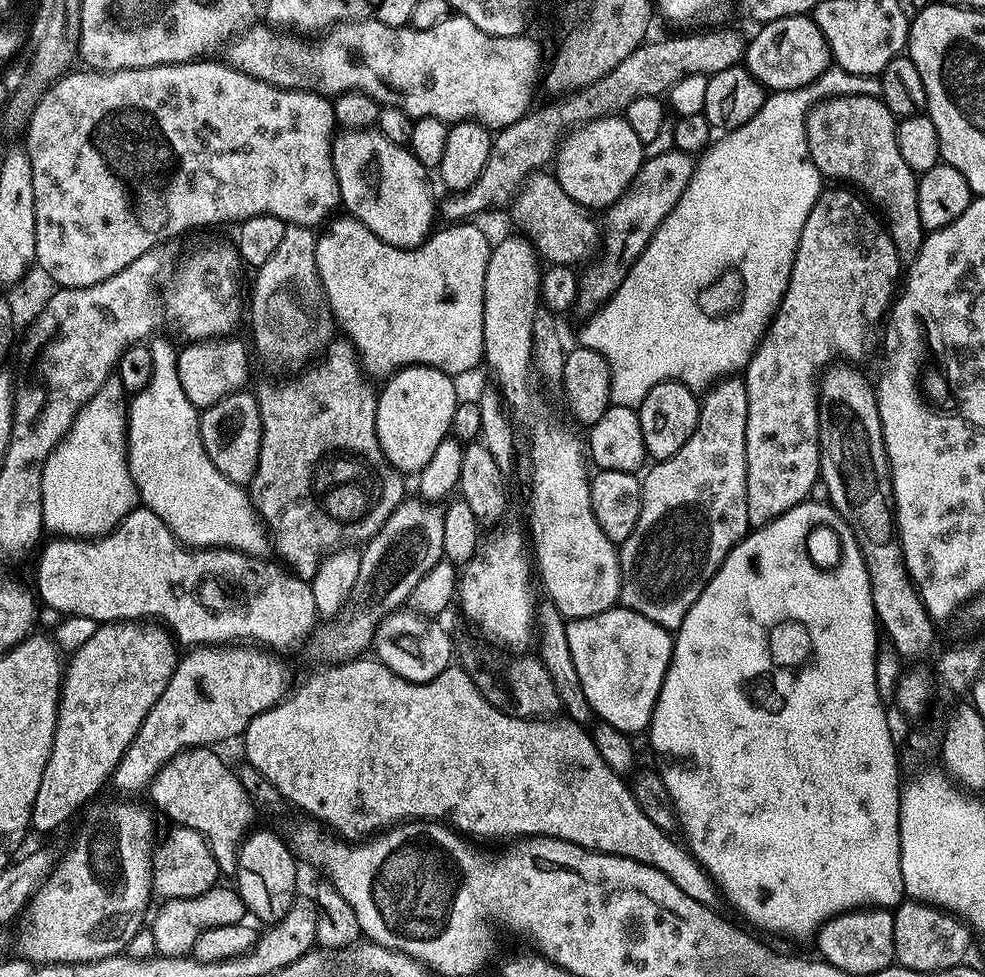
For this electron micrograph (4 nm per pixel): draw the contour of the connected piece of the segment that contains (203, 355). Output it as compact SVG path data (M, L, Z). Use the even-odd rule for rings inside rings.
M225 334L213 336L210 340L194 340L185 343L185 348L181 347L178 351L178 382L182 382L182 390L186 390L186 398L190 398L190 402L198 410L214 406L214 402L241 391L247 385L244 383L248 380L248 348L234 337L235 335Z

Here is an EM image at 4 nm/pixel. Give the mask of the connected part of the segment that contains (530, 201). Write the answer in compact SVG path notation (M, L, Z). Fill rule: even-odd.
M533 174L529 176L526 183L517 191L515 199L510 205L512 216L516 219L516 224L521 233L527 239L532 241L532 245L539 252L549 265L566 264L569 266L580 266L583 260L588 260L596 251L602 248L602 228L596 225L596 220L589 209L584 208L578 202L574 202L574 198L570 198L570 194L566 194L566 190L562 190L559 180L555 175L540 176L544 174Z

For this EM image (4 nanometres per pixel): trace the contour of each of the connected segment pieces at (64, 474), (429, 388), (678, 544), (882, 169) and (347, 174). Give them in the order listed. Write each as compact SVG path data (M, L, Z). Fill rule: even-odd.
M100 404L83 408L71 430L50 454L42 470L42 514L45 529L62 538L95 538L112 532L137 507L138 497L128 469L128 418L125 405Z
M413 364L410 368L402 368L399 372L387 377L388 384L379 389L376 398L376 429L378 440L384 450L385 459L389 460L401 474L419 474L426 462L434 458L434 450L449 439L452 430L454 410L458 403L455 396L455 382L448 373L437 368L427 368L424 364Z
M728 379L732 380L722 381L717 388L710 389L702 396L700 421L686 446L682 446L682 450L678 450L678 454L674 454L670 459L653 463L653 468L649 467L643 473L640 485L640 517L630 538L626 538L618 548L622 569L619 603L669 630L680 629L690 606L698 602L704 587L712 581L733 546L743 540L750 531L746 506L748 391L743 379ZM652 528L660 532L661 542L668 544L668 548L661 550L661 558L672 559L672 564L664 564L661 568L656 564L644 564L644 551L652 544ZM659 572L668 576L668 580L660 580Z
M879 95L834 96L822 104L815 103L811 111L808 112L808 153L814 166L820 171L821 177L828 179L829 176L832 179L829 181L832 182L857 184L861 188L861 190L859 189L861 193L868 192L867 199L878 209L901 261L911 262L916 259L926 235L925 217L922 215L921 189L918 187L917 173L913 172L910 166L906 166L906 158L902 158L902 154L898 150L897 123L897 117L893 116L892 111L885 106Z
M349 128L333 139L332 161L340 187L341 205L375 236L382 238L382 242L395 248L417 248L428 239L434 228L432 219L438 216L438 204L432 201L432 188L428 185L429 169L420 165L418 158L414 158L405 145L390 142L390 138L386 138L379 130Z

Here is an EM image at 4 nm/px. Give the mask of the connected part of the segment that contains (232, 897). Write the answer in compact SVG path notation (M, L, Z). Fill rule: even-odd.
M217 886L192 899L165 901L160 906L162 908L159 910L154 922L150 924L157 953L166 957L189 955L194 942L198 940L198 934L202 934L214 926L241 923L247 915L247 908L242 902L239 893L231 887L228 888Z

